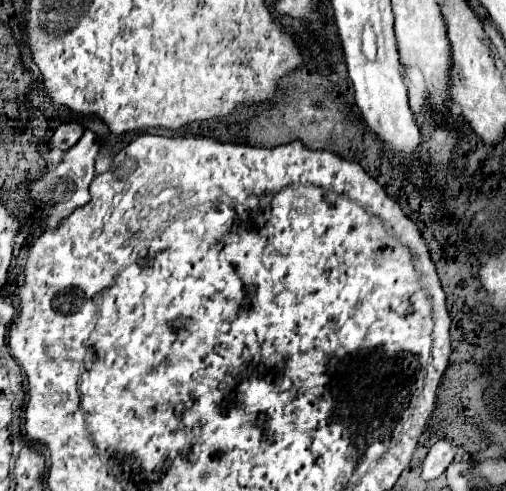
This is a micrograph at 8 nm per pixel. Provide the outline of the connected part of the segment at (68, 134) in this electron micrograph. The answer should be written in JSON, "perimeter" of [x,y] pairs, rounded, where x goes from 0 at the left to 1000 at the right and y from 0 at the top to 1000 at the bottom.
{"perimeter":[[[123,248],[107,265],[95,297],[119,301],[119,305],[134,305],[134,301],[142,301],[158,285],[162,269],[166,269],[166,257],[158,248]]]}

